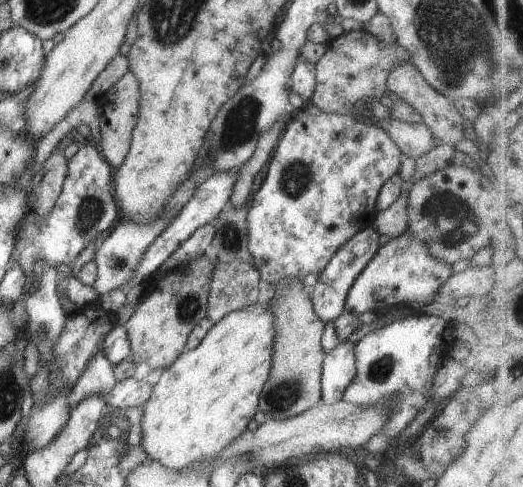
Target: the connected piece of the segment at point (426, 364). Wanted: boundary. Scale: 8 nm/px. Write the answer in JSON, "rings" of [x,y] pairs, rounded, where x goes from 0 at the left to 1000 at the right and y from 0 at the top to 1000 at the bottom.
{"rings":[[[792,641],[757,659],[751,657],[736,669],[717,674],[698,688],[677,708],[681,737],[681,768],[660,801],[654,821],[677,834],[715,834],[728,830],[742,844],[742,860],[730,877],[728,891],[736,891],[746,906],[757,903],[759,895],[782,873],[790,858],[813,836],[822,819],[824,789],[836,758],[847,741],[868,723],[878,704],[868,696],[866,659],[851,659],[832,647]]]}

